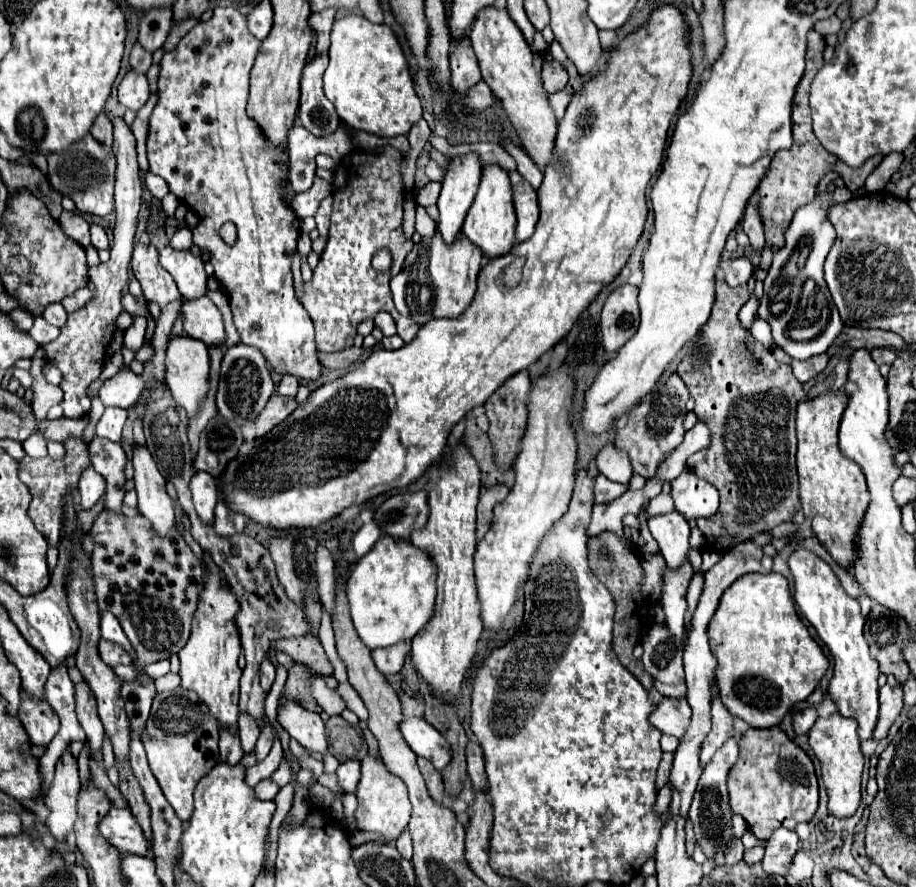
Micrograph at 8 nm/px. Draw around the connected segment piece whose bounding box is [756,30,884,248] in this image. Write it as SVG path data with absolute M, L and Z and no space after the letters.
M810 30L810 34L808 34L808 52L806 52L806 72L804 72L802 82L798 84L798 90L796 90L796 96L794 96L794 110L792 110L792 136L794 136L794 144L788 150L776 152L776 156L772 158L772 164L770 164L766 176L764 176L764 180L756 188L756 194L760 196L758 208L760 208L760 218L762 218L762 224L764 224L764 236L766 236L766 242L772 244L772 246L776 246L776 248L782 248L784 246L784 232L788 230L788 224L792 222L794 212L800 206L804 206L804 204L808 204L808 202L814 200L816 186L824 178L826 172L836 170L844 178L846 186L852 192L856 192L864 184L864 180L870 176L870 172L884 158L882 154L876 154L870 160L866 160L860 168L850 168L840 158L836 158L834 154L830 154L818 142L818 138L814 136L810 108L808 108L808 96L810 96L810 84L812 84L816 72L824 64L824 60L822 60L824 46L826 46L824 44L824 38L818 32Z

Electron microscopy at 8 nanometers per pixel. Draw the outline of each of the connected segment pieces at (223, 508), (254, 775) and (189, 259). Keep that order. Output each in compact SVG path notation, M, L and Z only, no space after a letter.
M218 498L216 516L214 516L214 528L218 530L218 534L232 536L232 534L244 532L244 524L246 524L246 516L240 512L230 512L226 502L222 502L222 498Z
M274 740L274 746L272 746L272 750L270 750L270 754L262 760L262 762L258 762L256 766L252 766L252 768L248 768L246 772L246 782L250 784L250 786L256 786L260 780L264 780L264 778L268 778L268 776L272 776L272 772L278 768L278 764L280 764L280 758L282 758L282 746L280 746L280 740Z
M166 246L160 252L160 264L174 278L182 298L192 300L200 298L206 292L206 272L200 256L194 256L190 250L174 250Z

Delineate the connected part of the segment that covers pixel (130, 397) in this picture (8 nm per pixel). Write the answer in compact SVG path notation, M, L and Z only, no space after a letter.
M130 368L120 370L116 376L108 378L100 390L100 398L104 406L118 406L118 408L130 408L138 402L140 394L144 390L142 376L134 374Z

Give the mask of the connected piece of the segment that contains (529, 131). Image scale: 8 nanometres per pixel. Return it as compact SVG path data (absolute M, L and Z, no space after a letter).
M494 6L484 8L472 24L470 42L476 52L482 78L500 100L510 124L518 132L518 138L526 150L526 154L534 160L534 164L544 170L550 162L554 162L554 142L556 142L556 116L550 108L550 102L544 94L540 76L534 68L534 54L528 42L522 38L522 32L512 22L506 10L498 10Z

